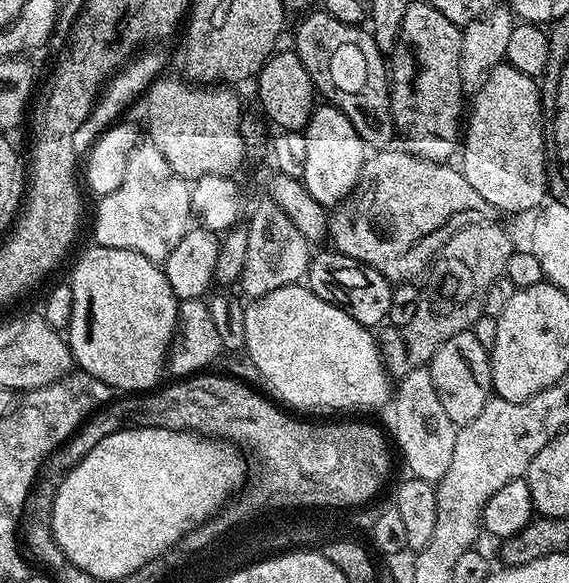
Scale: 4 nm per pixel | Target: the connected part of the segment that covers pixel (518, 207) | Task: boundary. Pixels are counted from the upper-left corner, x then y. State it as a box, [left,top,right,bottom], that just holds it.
[459,62,547,213]

